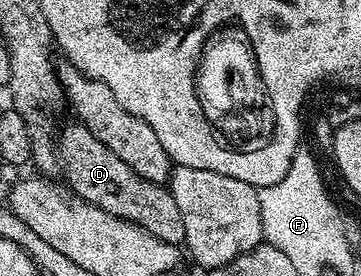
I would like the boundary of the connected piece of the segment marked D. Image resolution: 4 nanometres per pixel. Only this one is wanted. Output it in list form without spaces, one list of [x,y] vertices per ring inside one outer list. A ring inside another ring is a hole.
[[[71,121],[67,128],[60,130],[57,135],[57,150],[59,153],[59,162],[61,164],[61,175],[65,180],[66,186],[74,191],[79,198],[86,203],[97,205],[105,209],[105,213],[113,213],[113,217],[121,217],[141,229],[145,233],[153,233],[153,237],[161,237],[161,241],[169,241],[176,245],[185,244],[185,221],[181,218],[181,209],[177,209],[177,201],[173,201],[170,190],[164,184],[145,181],[145,177],[137,177],[117,153],[113,153],[107,146],[101,145],[89,129],[85,129],[82,123]]]

